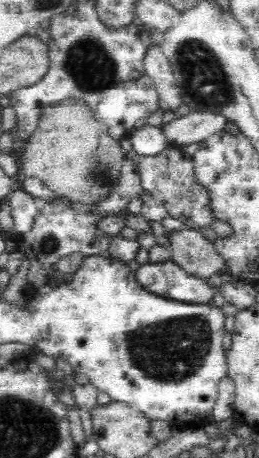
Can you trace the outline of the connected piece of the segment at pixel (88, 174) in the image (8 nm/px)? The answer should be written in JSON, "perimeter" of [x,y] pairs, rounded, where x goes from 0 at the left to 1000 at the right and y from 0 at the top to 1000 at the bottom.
{"perimeter":[[[263,214],[185,231],[151,260],[139,286],[120,295],[112,314],[85,321],[93,384],[147,386],[208,426],[232,426],[286,443],[332,448],[417,432],[459,402],[463,369],[486,334],[463,321],[459,306],[425,299],[413,275],[398,271],[324,218]]]}

